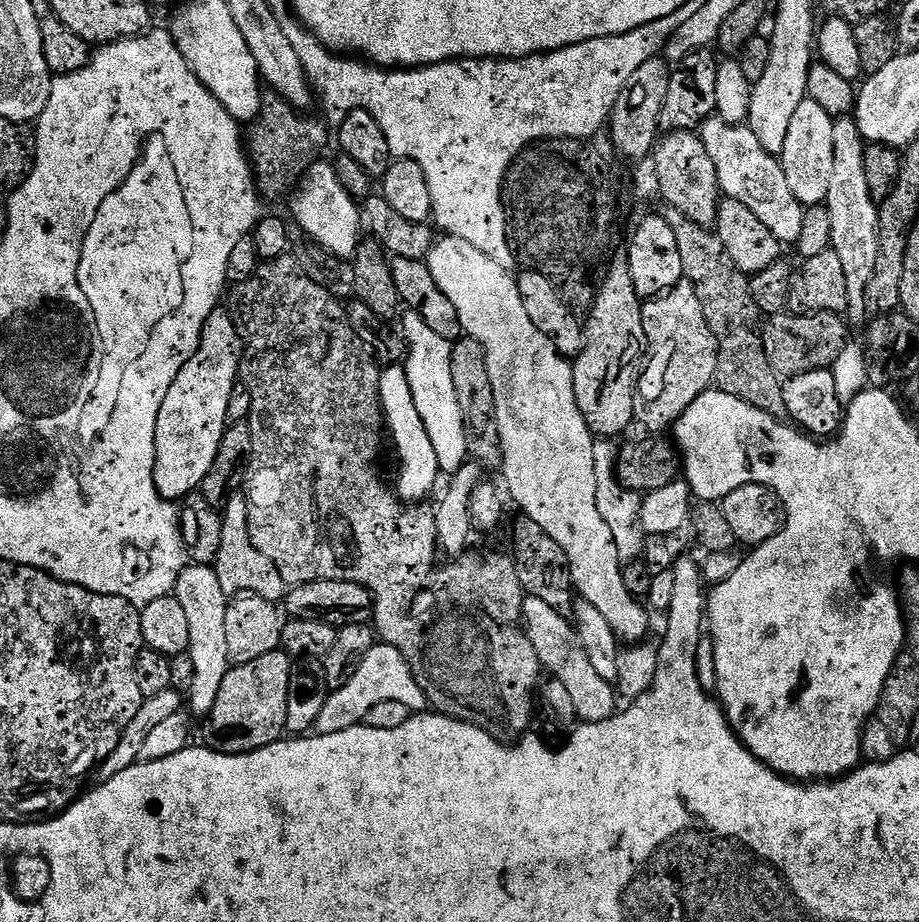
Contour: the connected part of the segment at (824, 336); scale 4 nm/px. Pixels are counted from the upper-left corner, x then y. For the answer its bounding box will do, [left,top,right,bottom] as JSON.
[762,312,848,378]

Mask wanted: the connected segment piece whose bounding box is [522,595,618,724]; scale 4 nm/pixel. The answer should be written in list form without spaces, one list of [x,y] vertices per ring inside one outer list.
[[[525,595],[522,627],[538,654],[541,669],[551,679],[566,686],[570,699],[574,701],[577,717],[583,723],[597,724],[616,715],[618,693],[612,684],[594,671],[594,665],[590,662],[590,658],[586,658],[586,650],[582,650],[582,642],[565,613],[554,610],[554,606],[546,606],[542,598]]]

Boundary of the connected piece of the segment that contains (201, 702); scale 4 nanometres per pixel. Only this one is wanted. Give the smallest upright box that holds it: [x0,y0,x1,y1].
[174,564,230,718]

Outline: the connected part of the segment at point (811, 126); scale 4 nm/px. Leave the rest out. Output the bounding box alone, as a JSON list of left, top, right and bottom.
[778,99,836,206]

